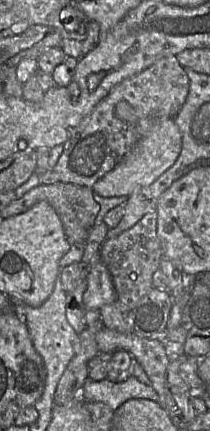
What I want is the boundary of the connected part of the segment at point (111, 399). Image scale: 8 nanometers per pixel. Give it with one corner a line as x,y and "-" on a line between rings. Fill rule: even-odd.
134,376
126,381
114,383
108,379
84,383
80,397
86,401
97,401
108,405
113,411
130,399
147,399
158,402
158,395
151,385
141,383

